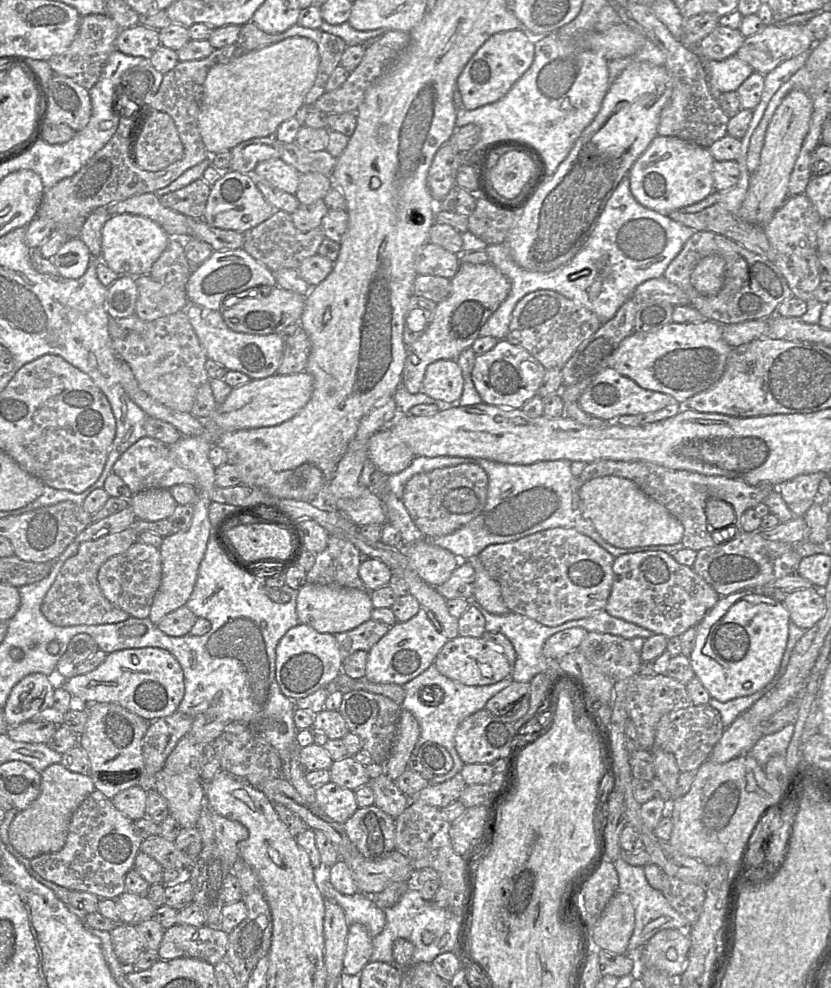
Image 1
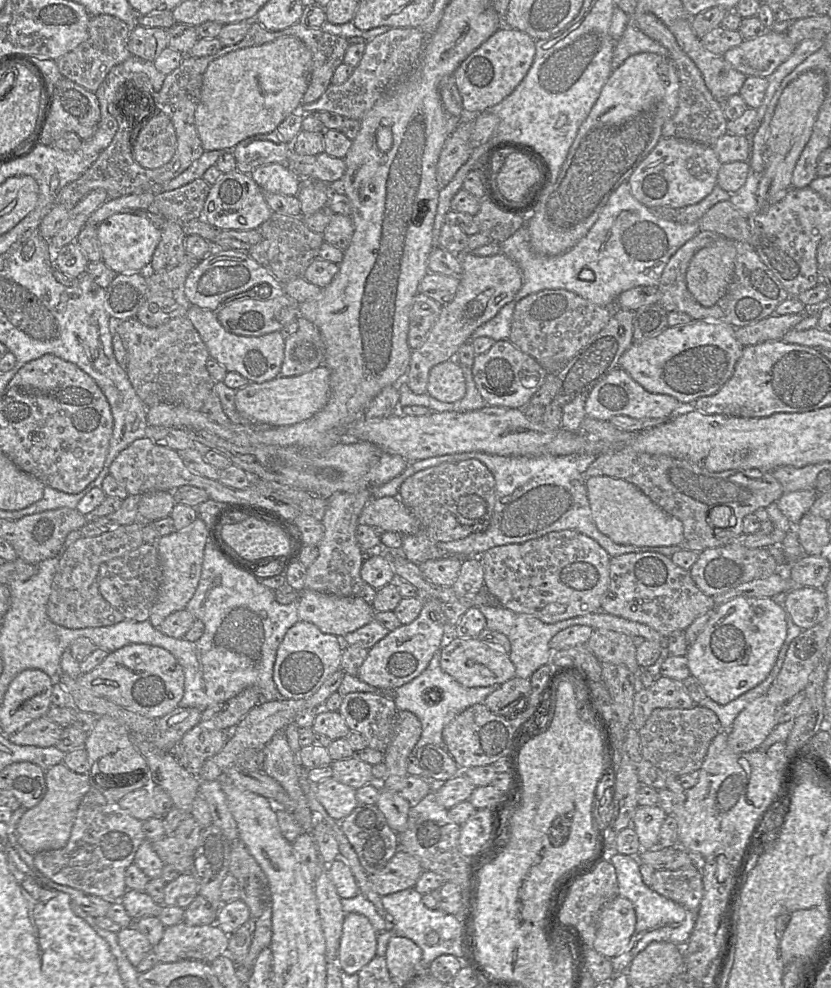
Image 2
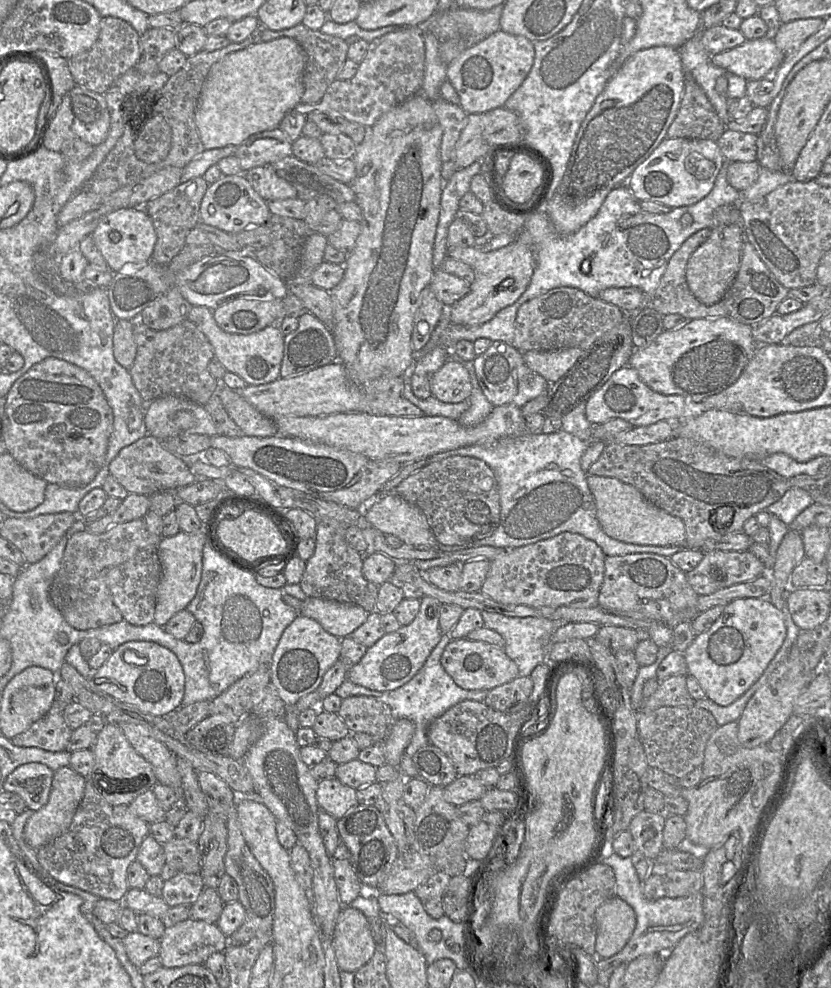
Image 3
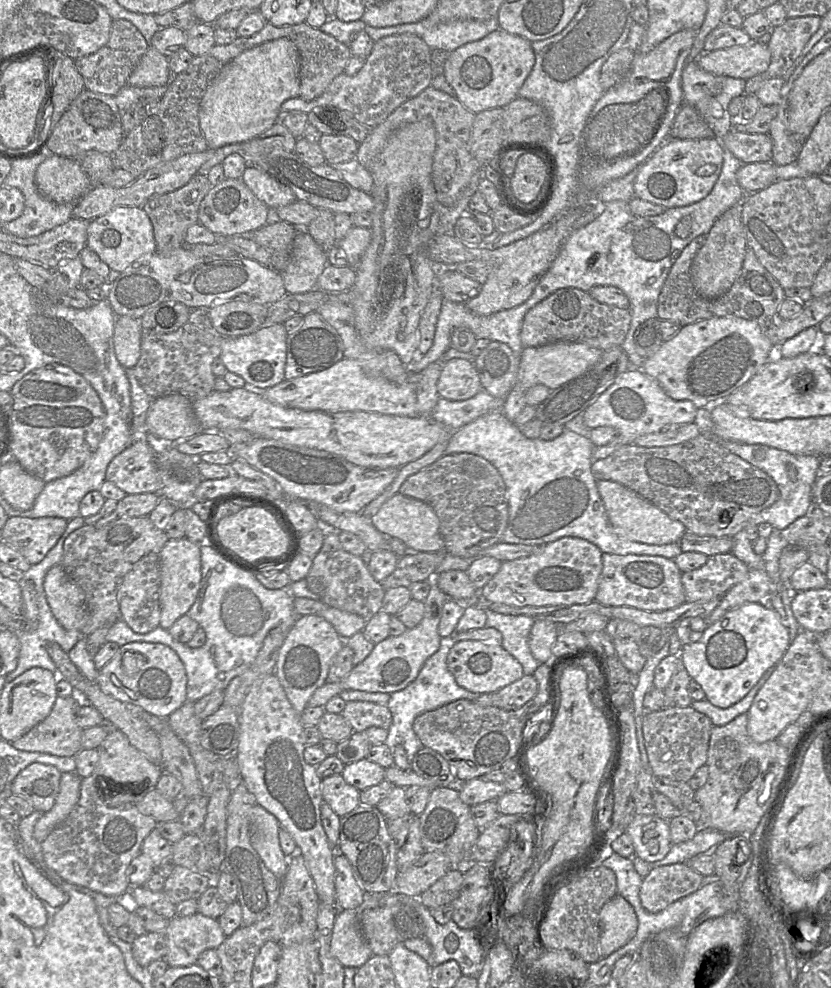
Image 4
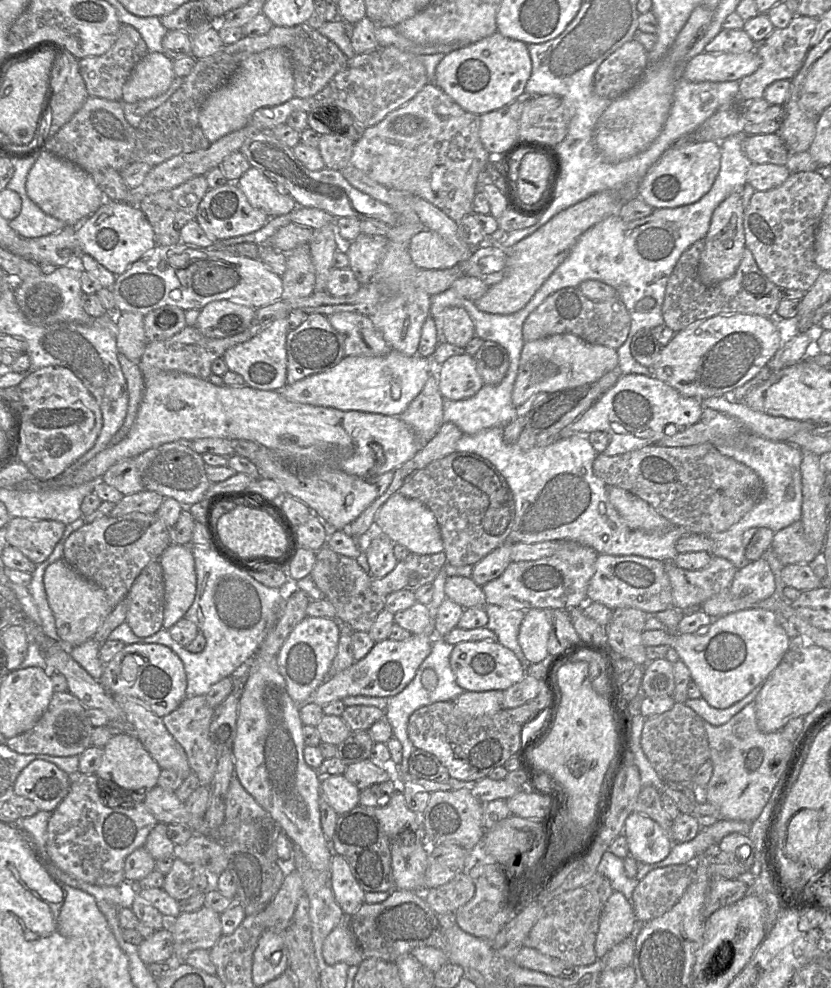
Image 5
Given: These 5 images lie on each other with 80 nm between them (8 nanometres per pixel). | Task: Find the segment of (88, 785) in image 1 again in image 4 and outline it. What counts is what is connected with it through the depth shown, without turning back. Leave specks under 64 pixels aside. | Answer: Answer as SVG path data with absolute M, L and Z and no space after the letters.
M76 772L61 774L59 792L53 807L34 826L34 837L43 842L50 832L70 814L80 795L81 777Z

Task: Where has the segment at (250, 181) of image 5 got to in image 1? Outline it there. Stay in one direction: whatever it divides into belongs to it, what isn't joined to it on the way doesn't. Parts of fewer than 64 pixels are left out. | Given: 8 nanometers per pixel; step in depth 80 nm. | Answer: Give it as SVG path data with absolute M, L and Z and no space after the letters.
M281 158L262 161L257 164L254 171L272 186L284 192L296 194L301 174Z

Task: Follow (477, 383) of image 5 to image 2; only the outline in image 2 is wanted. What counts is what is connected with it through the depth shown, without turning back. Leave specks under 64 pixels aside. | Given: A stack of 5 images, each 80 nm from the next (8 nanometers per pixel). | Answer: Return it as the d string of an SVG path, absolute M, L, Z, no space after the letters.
M456 359L447 360L431 368L426 393L446 403L458 402L465 396L465 377Z

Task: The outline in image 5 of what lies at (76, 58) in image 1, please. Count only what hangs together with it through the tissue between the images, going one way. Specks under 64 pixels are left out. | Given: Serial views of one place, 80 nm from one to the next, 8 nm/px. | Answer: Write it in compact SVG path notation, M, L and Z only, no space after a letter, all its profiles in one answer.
M120 24L114 45L103 55L79 60L78 68L90 97L120 101L122 88L135 66L149 53L140 33L130 25Z

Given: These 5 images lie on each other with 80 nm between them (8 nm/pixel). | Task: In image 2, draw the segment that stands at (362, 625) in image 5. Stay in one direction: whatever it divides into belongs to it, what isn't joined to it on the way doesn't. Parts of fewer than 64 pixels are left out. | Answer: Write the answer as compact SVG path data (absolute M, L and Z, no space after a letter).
M363 489L355 493L335 492L326 499L327 507L320 521L323 537L317 544L317 558L306 569L304 590L339 597L359 597L372 605L377 590L361 578L360 570L366 553L361 550L355 538L358 517L371 498L371 489Z

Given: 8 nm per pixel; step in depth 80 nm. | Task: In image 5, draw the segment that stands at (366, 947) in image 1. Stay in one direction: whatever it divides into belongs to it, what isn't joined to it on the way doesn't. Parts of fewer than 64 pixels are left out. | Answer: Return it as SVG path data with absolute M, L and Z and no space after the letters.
M345 915L323 942L322 955L329 965L343 962L349 966L359 966L364 960L351 930L349 917Z

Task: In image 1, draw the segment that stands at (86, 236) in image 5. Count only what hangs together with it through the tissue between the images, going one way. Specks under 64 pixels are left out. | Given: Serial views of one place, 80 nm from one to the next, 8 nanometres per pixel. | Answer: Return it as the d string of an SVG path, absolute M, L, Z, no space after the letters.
M129 213L111 215L102 229L102 261L118 275L149 275L170 238L156 222L147 217Z

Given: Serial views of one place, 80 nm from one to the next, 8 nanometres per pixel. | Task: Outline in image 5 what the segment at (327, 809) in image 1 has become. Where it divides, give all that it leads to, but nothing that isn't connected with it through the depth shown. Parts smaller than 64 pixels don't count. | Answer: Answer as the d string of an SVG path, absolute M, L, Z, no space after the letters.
M333 775L321 780L322 796L340 815L359 805L360 790L342 775Z

